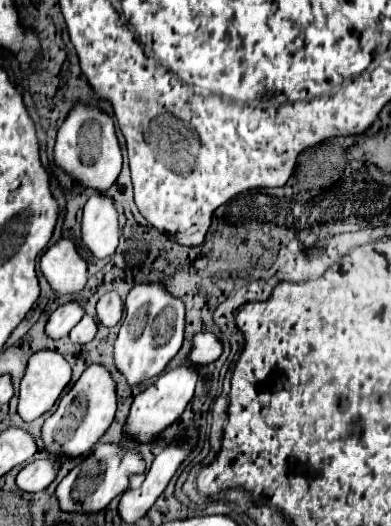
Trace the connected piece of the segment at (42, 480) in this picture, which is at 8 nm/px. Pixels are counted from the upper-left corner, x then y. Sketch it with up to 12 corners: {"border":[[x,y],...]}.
{"border":[[34,460],[18,472],[22,492],[40,492],[54,480],[54,462]]}

